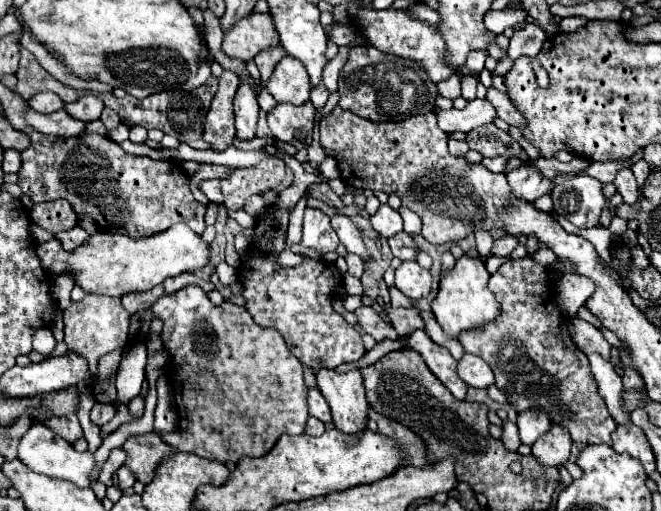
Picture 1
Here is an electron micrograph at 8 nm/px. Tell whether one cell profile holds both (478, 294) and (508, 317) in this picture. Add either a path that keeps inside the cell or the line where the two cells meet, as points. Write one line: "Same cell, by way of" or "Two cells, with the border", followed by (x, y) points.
Two cells, with the border (457, 338), (464, 331), (481, 330), (487, 322), (494, 320), (499, 315), (499, 303), (488, 285), (490, 275)

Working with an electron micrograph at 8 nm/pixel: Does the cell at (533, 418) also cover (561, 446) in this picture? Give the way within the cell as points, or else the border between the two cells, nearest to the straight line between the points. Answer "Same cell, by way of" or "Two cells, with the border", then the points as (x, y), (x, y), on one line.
Two cells, with the border (532, 446), (540, 437), (543, 437), (543, 434), (545, 434), (545, 432), (548, 432), (551, 429), (552, 423)

